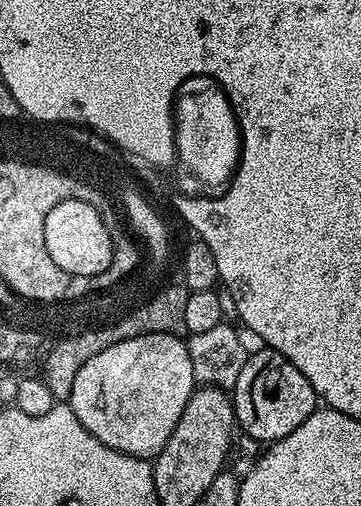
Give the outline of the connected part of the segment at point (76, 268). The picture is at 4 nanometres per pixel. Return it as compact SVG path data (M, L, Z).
M59 202L59 206L55 206L51 214L47 214L45 237L51 262L55 262L55 266L59 266L70 277L103 274L103 270L107 270L112 264L112 244L107 227L103 226L103 218L95 210L95 206L87 202Z

